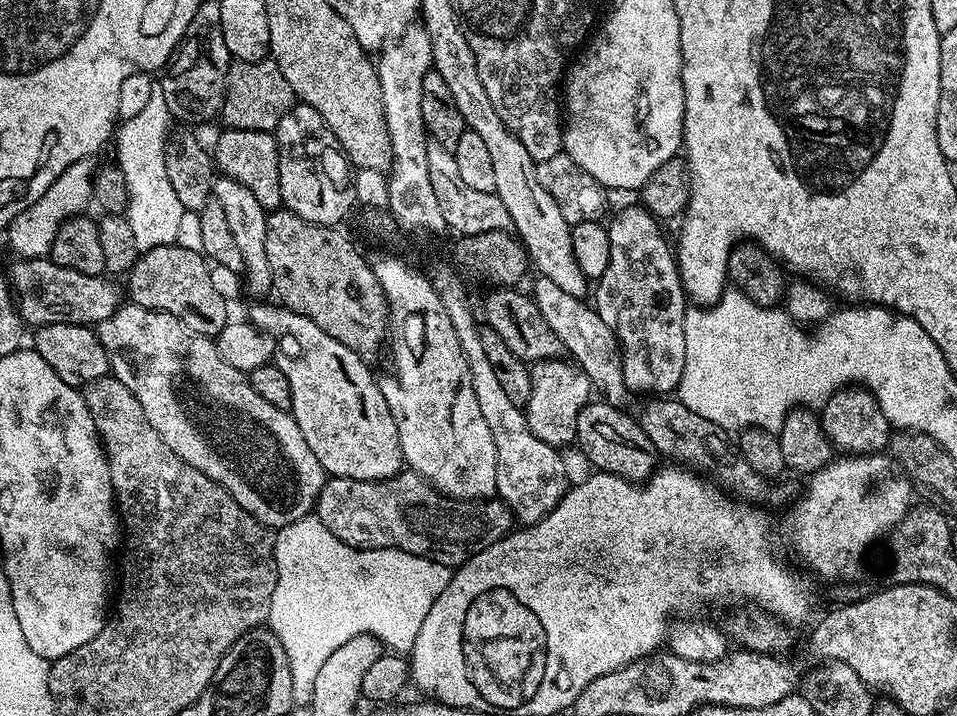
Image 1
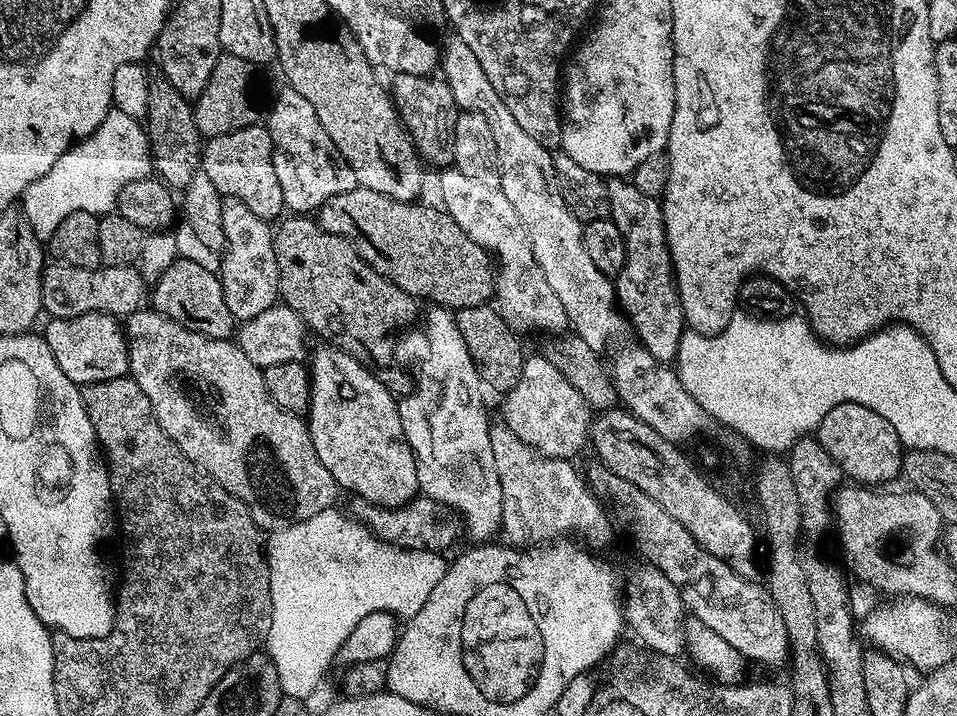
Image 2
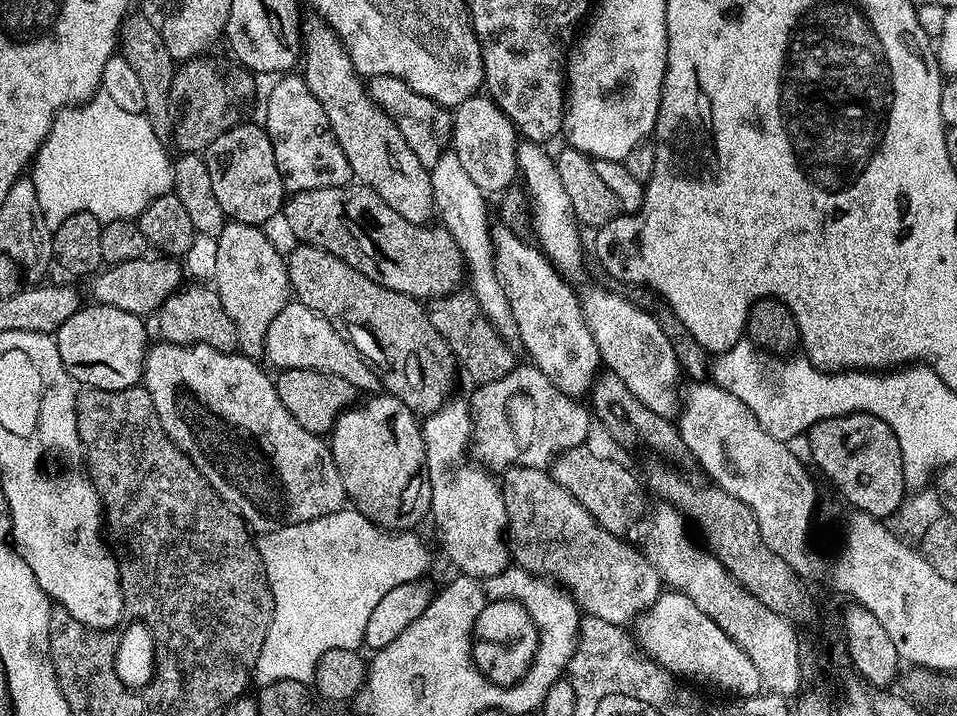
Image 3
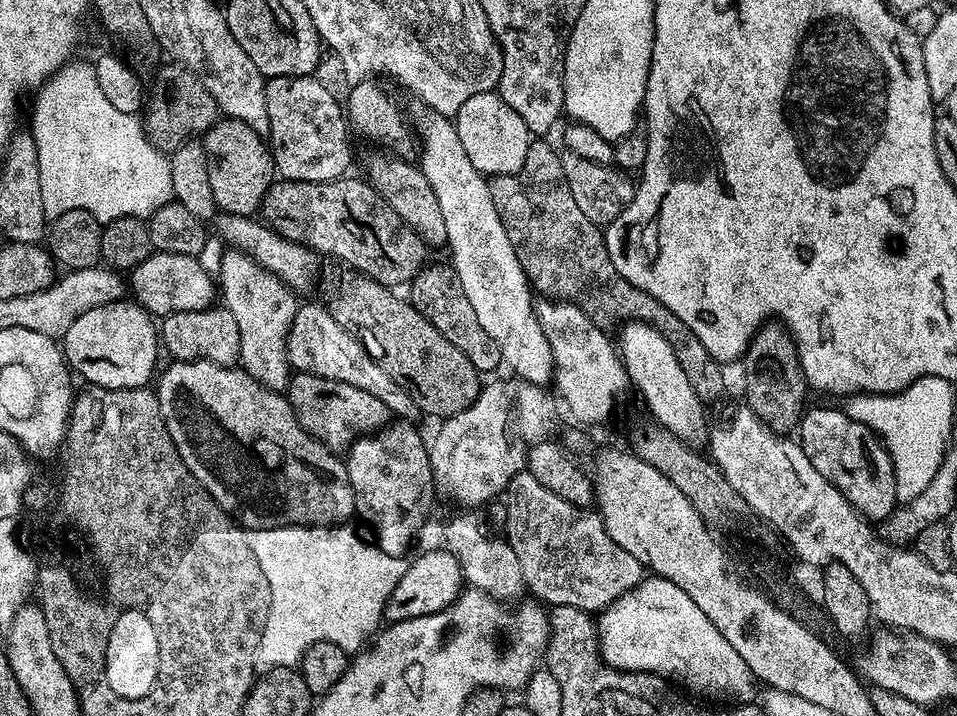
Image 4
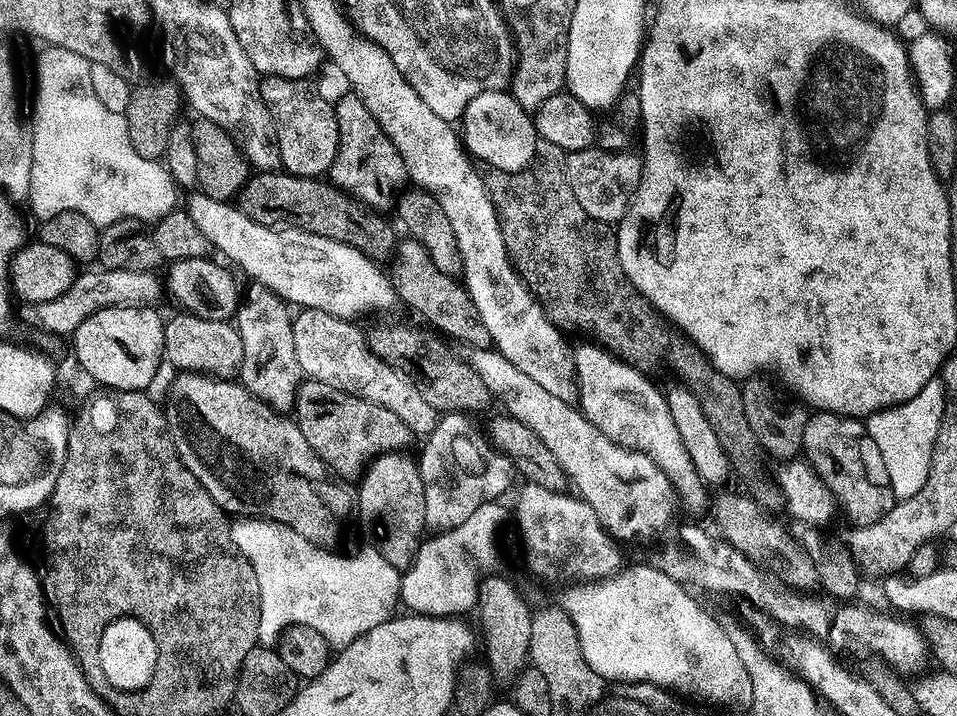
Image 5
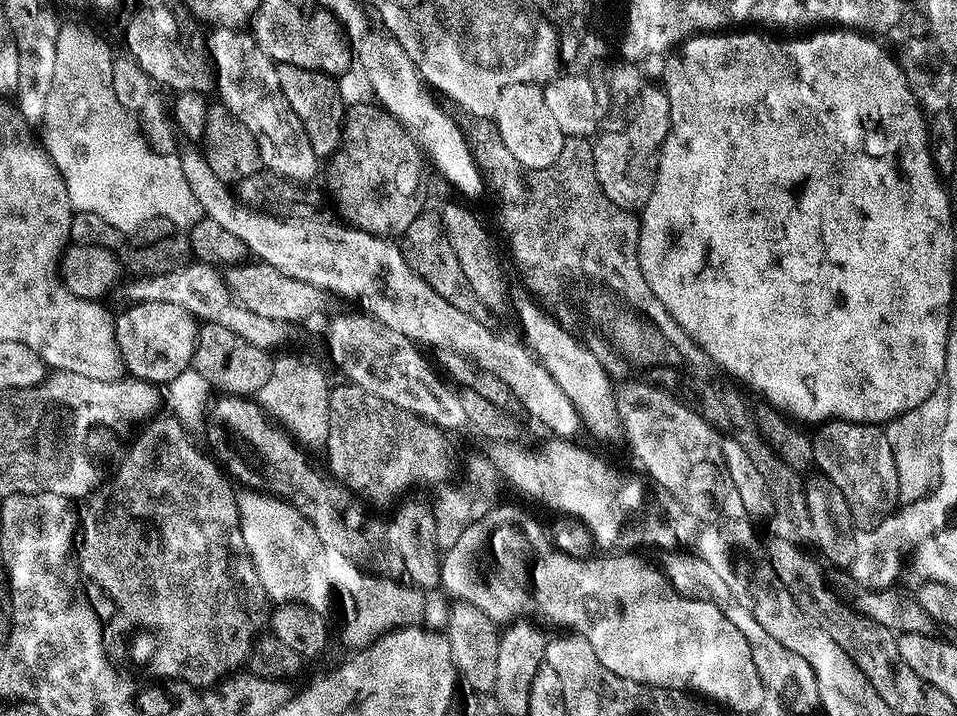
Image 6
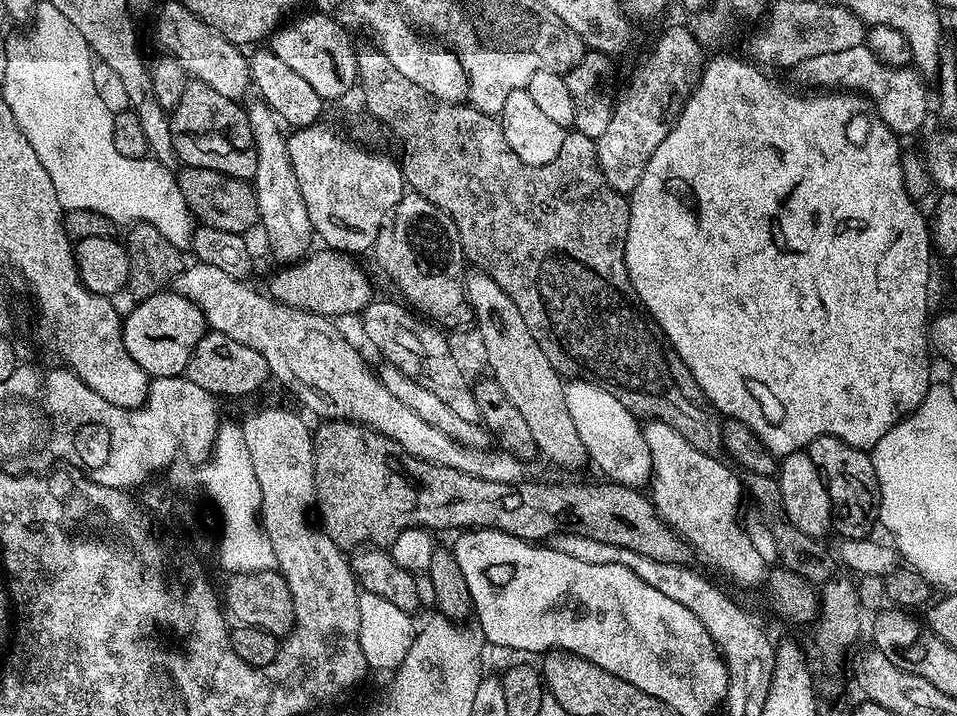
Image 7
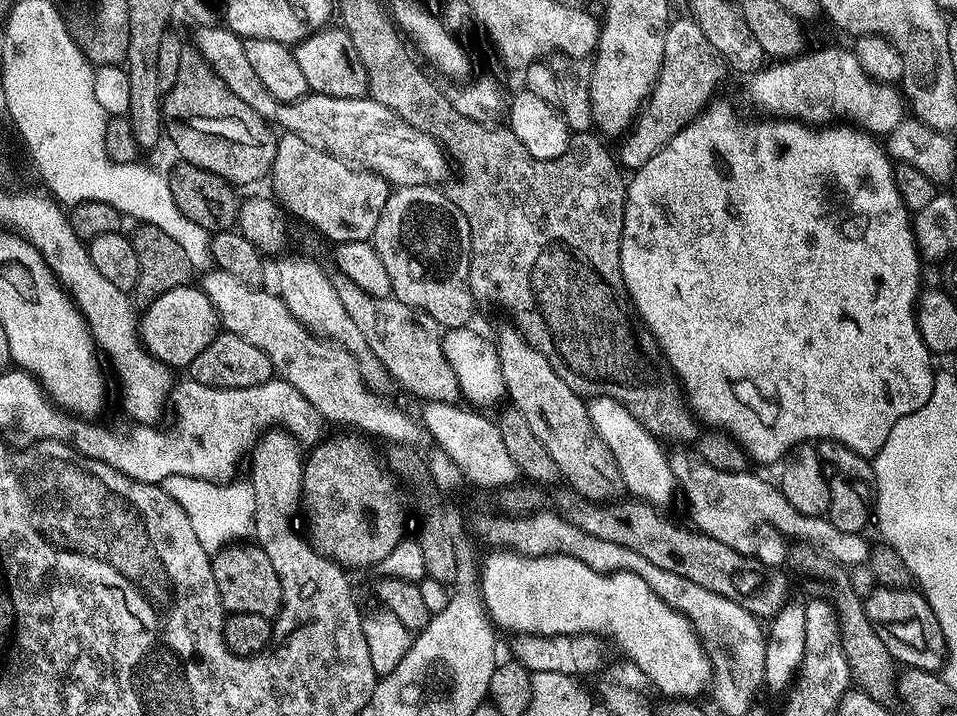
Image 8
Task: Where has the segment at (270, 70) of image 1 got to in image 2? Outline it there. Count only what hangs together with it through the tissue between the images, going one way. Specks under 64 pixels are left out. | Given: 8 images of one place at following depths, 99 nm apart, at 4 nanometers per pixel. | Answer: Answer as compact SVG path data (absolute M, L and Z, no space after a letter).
M223 53L215 64L214 73L206 90L193 103L195 126L203 139L228 134L233 130L244 129L261 121L262 110L258 108L258 99L262 90L254 74L255 67L236 55Z

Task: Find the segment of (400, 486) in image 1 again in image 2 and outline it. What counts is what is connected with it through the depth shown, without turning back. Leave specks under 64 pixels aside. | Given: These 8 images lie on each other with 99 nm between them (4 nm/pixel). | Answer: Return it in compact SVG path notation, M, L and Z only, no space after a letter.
M420 494L410 504L402 508L382 508L379 504L356 502L351 515L359 520L373 536L394 544L397 548L410 548L413 552L447 553L447 548L462 536L462 521L445 504L434 502L430 497Z

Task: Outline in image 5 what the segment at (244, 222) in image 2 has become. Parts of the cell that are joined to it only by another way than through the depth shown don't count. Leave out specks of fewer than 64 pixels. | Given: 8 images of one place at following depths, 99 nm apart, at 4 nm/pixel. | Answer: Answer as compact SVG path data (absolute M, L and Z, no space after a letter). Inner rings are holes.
M258 290L244 305L239 305L234 316L236 329L240 331L242 346L244 347L244 362L238 373L239 383L243 384L250 394L257 396L262 402L272 400L270 407L281 414L291 413L288 407L296 407L296 396L300 385L296 383L296 364L299 362L295 353L293 313L289 305L275 293L267 290ZM240 312L240 313L239 313ZM260 380L276 380L276 384L268 384L264 392L260 392ZM288 380L288 384L284 384Z

